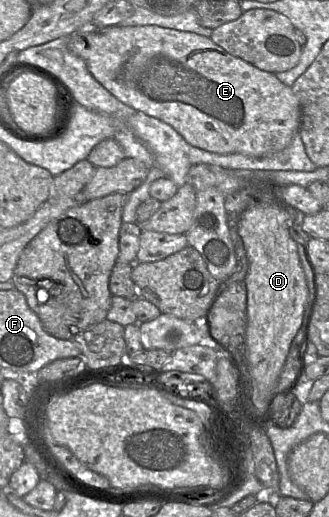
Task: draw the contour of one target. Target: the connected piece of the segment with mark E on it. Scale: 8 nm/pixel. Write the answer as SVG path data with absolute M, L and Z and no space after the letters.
M156 25L112 26L103 29L81 28L68 37L69 51L82 58L95 80L123 104L172 126L190 145L217 154L239 153L252 157L269 157L287 148L300 128L300 106L291 87L283 84L274 73L258 69L241 58L233 56L215 44L210 37L163 28Z

